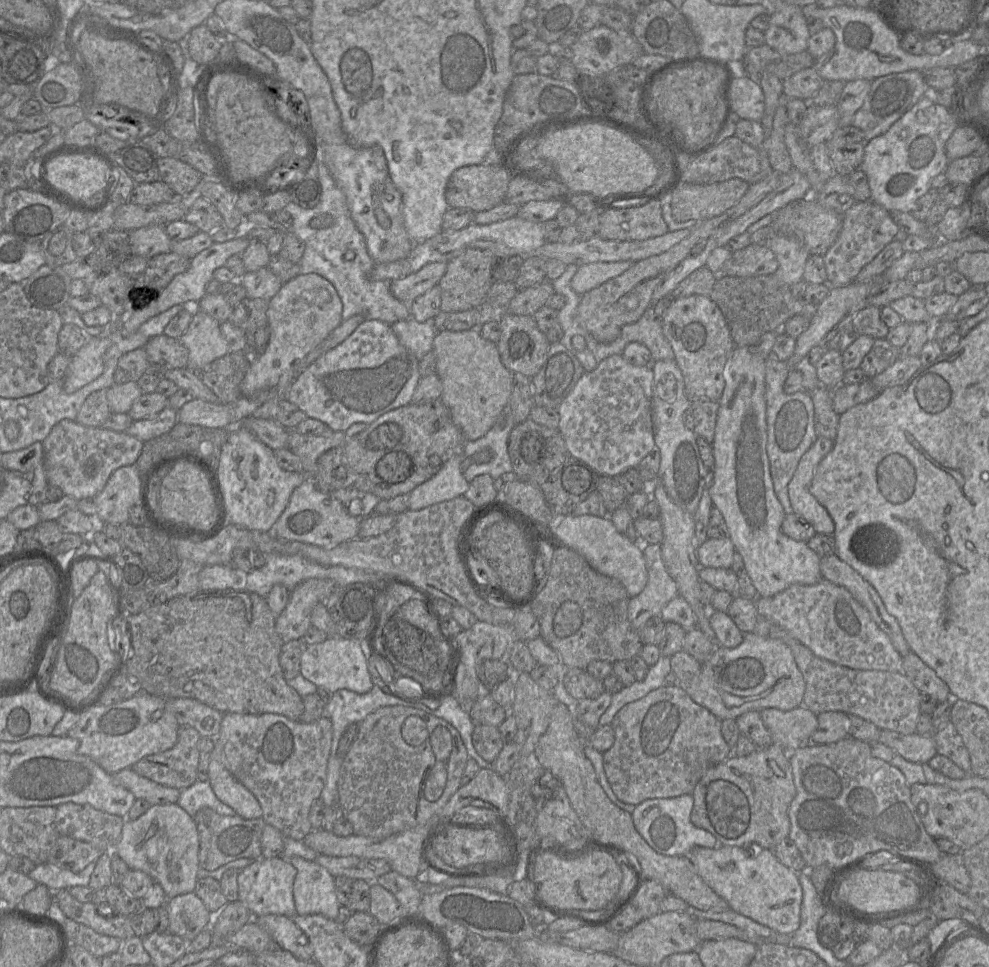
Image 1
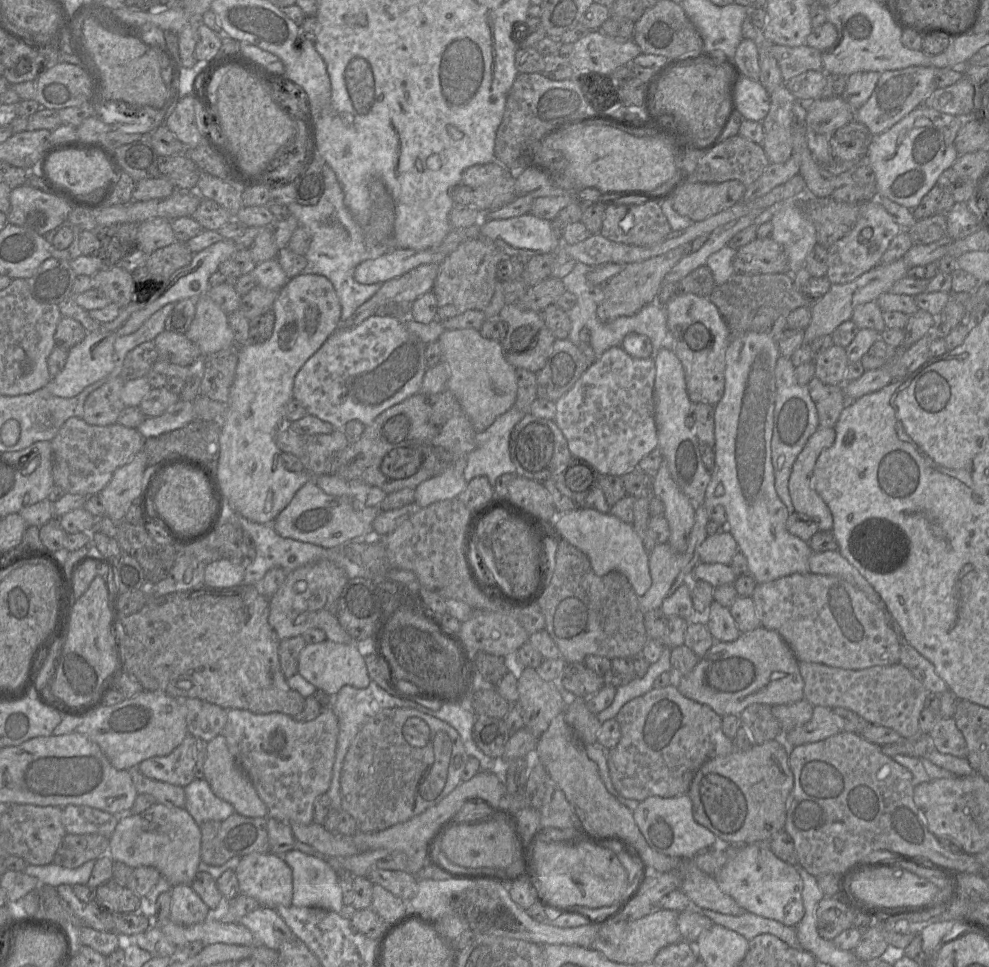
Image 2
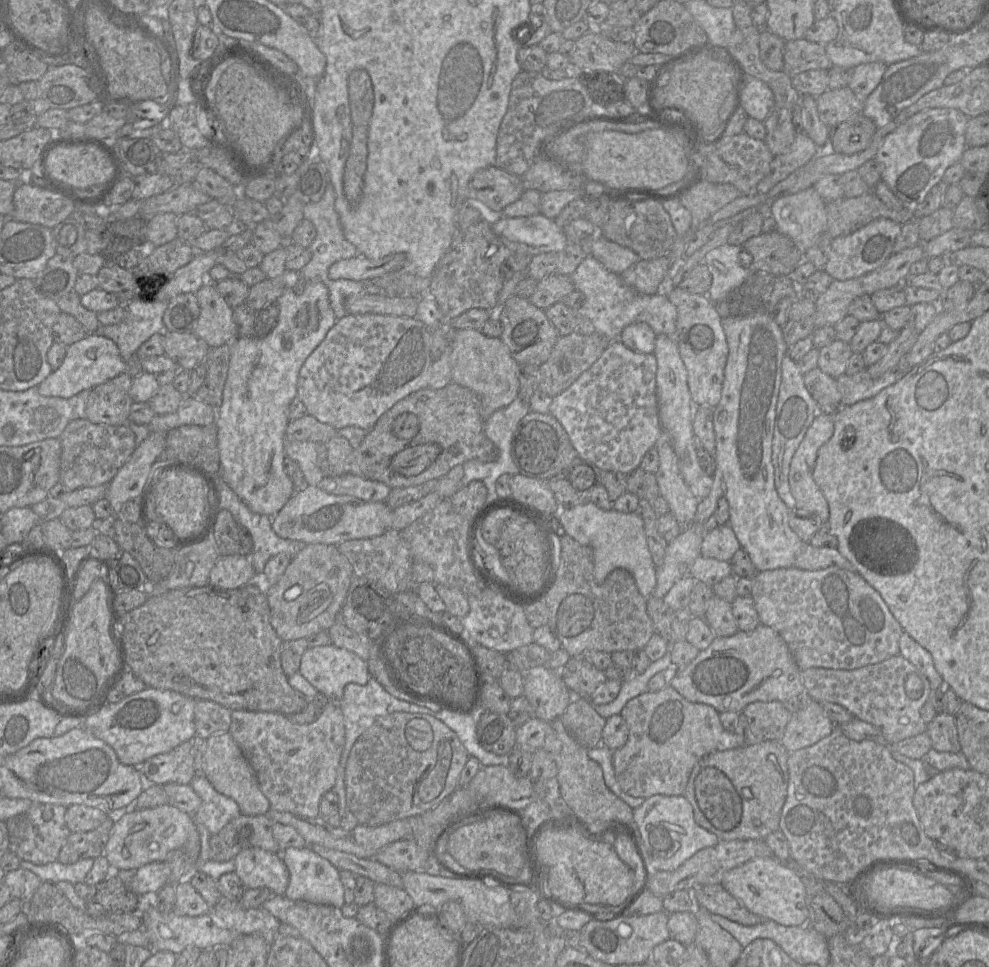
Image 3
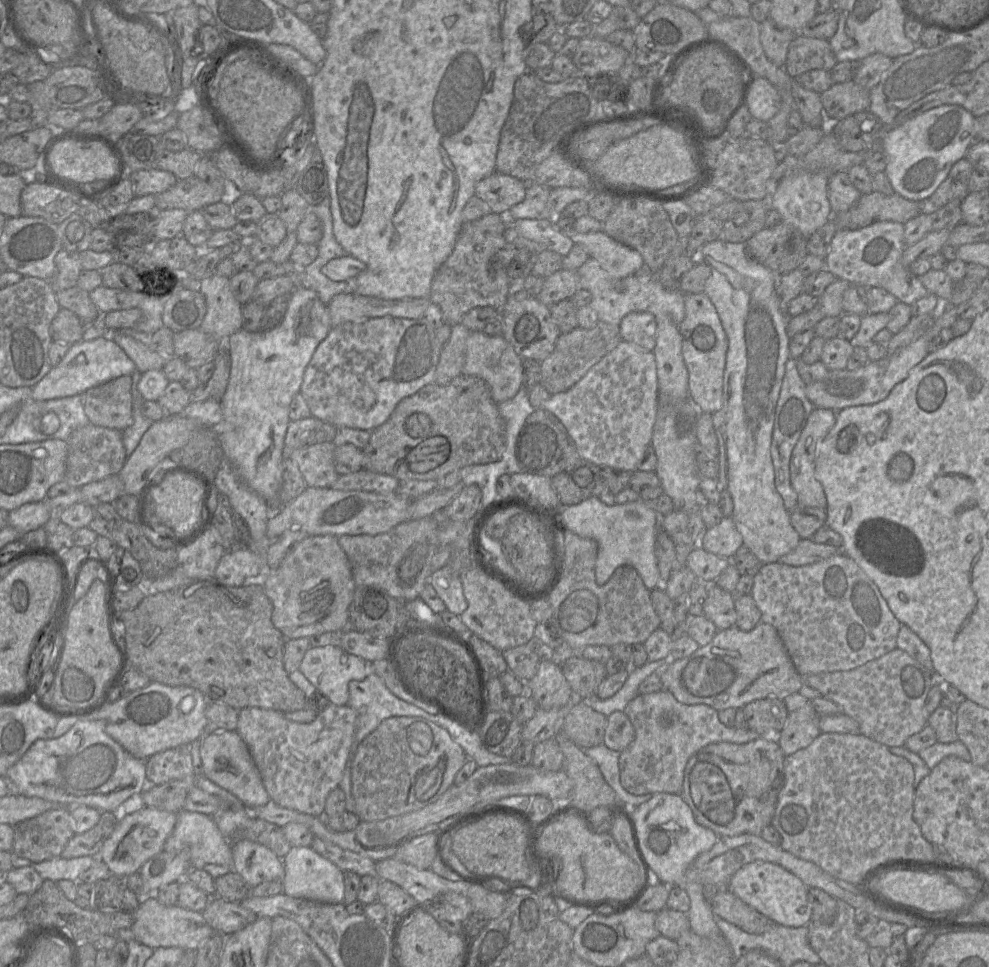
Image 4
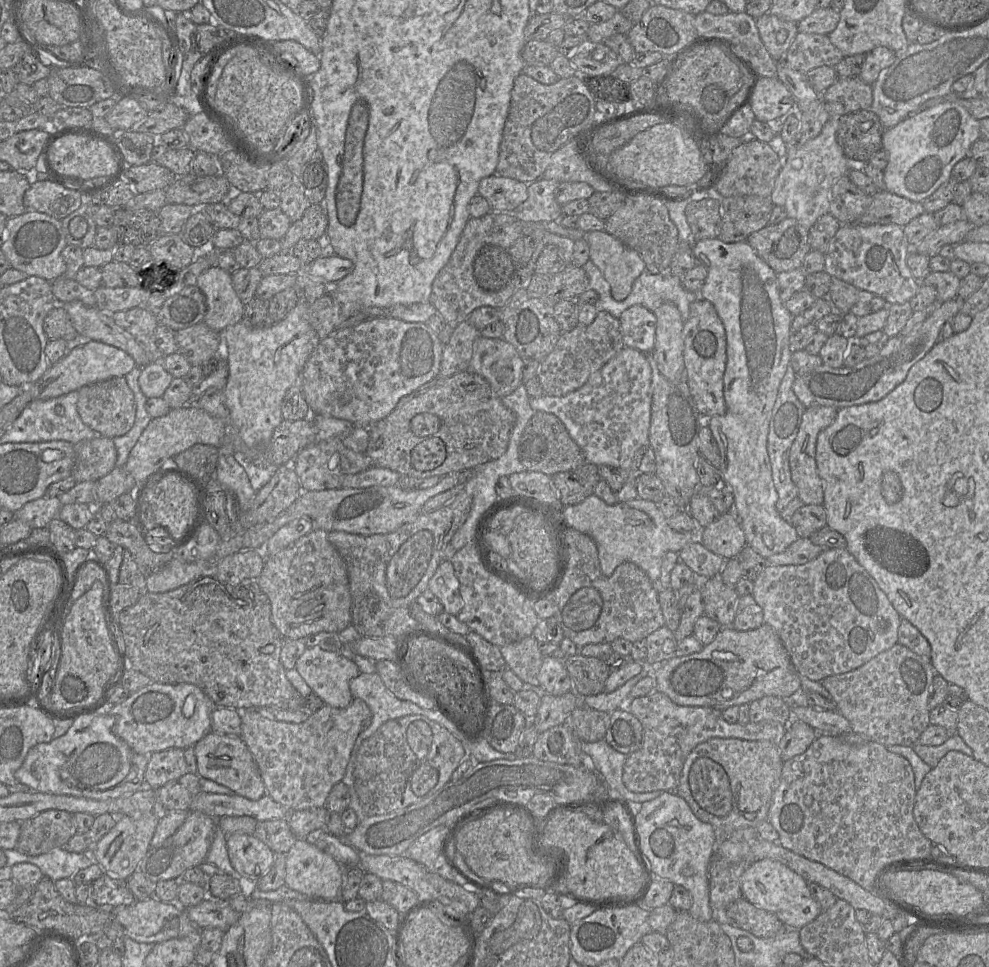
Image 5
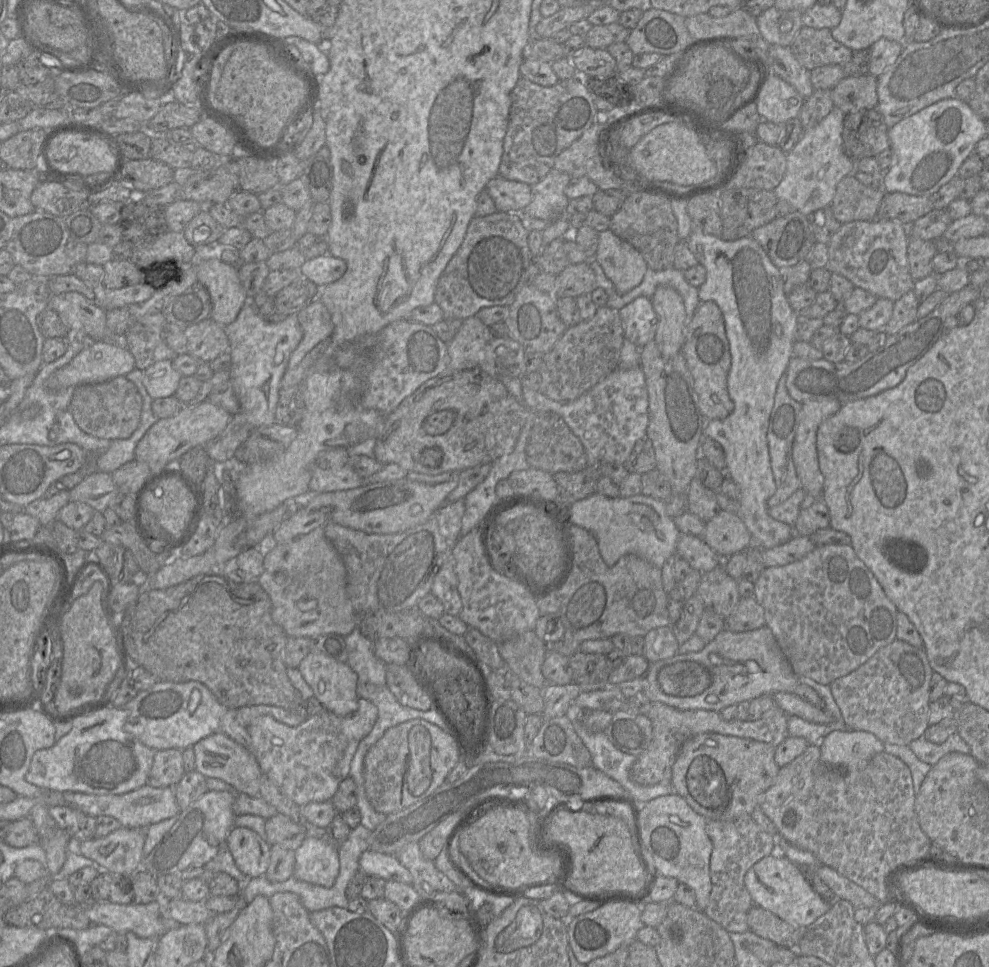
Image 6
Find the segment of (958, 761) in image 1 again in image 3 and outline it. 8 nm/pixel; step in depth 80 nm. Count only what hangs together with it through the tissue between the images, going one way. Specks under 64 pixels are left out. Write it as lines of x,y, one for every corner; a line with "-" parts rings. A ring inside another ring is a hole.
947,712
938,713
927,725
932,748
939,752
961,751
955,716

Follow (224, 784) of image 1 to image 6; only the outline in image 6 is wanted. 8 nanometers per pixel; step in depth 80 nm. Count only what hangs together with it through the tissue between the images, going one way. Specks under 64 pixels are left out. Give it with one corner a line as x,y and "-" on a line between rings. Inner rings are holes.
220,730
193,745
196,771
206,778
220,779
232,786
236,793
259,796
262,772
255,756

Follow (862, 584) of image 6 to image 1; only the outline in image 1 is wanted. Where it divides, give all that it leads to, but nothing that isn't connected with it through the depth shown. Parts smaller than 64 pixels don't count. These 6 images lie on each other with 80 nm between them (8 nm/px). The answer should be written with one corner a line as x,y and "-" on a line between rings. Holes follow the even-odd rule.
825,579
813,585
793,584
774,596
758,597
755,604
758,617
762,617
786,630
792,637
822,659
852,669
903,673
903,657
893,645
890,637
844,587

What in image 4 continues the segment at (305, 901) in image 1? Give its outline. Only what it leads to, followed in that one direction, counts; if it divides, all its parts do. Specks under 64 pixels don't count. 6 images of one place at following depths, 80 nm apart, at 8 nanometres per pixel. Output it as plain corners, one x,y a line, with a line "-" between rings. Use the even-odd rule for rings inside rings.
291,847
284,856
285,874
283,893
285,895
326,904
342,904
344,901
344,872
311,847

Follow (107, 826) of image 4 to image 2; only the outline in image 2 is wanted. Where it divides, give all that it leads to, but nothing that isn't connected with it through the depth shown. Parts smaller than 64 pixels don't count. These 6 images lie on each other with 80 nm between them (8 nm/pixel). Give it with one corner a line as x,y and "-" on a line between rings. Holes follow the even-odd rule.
66,834
61,840
55,853
53,863
65,868
78,868
87,861
95,861
99,857
108,854
109,838
100,834

